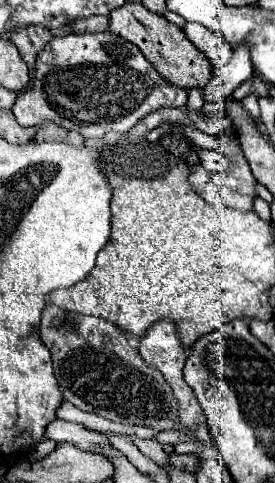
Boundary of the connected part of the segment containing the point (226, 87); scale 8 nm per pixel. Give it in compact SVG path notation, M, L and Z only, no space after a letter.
M236 50L230 62L216 72L216 76L204 86L204 102L218 102L224 100L238 88L244 80L252 78L252 66L246 50Z

